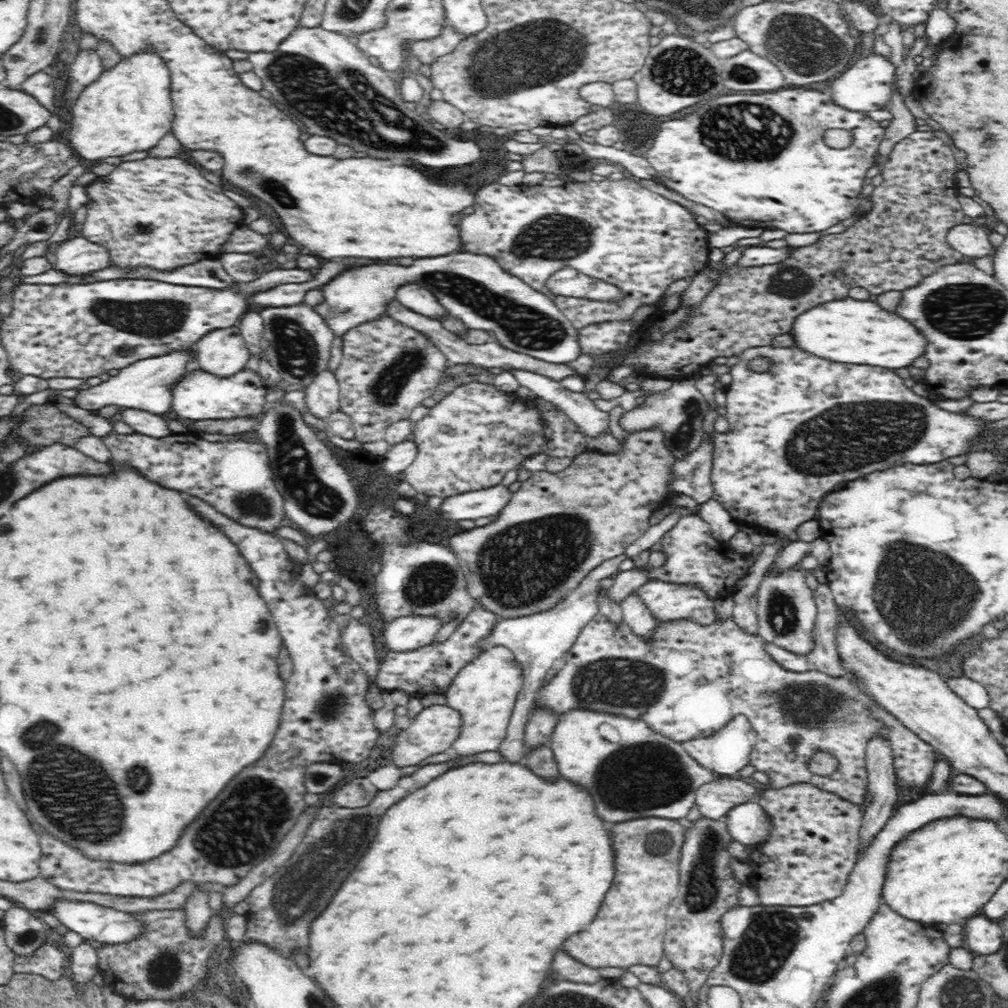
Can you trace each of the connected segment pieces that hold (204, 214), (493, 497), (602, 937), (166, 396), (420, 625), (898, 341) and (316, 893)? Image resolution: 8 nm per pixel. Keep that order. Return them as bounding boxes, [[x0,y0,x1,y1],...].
[[80,156,244,278],[438,483,512,522],[564,817,684,969],[74,346,196,417],[384,614,444,652],[790,300,926,368],[242,760,456,957]]

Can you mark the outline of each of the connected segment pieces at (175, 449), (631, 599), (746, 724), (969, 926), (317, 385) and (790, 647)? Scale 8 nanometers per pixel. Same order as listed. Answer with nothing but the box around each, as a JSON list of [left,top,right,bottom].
[[101,431,285,536],[621,591,655,638],[682,715,756,776],[964,914,1002,955],[306,369,341,421],[754,568,817,655]]

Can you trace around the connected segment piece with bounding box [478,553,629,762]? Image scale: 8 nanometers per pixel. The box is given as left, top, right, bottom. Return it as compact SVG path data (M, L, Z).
M622 553L610 560L604 560L594 570L591 570L581 581L580 584L567 592L568 596L560 601L554 608L536 613L533 615L501 619L494 624L490 634L478 642L480 654L490 647L505 646L511 650L522 665L523 683L519 690L518 698L514 703L512 714L506 728L506 736L500 744L498 751L503 756L504 761L523 762L523 756L527 752L524 742L525 728L529 719L529 714L533 709L536 692L542 686L542 680L546 672L552 668L552 662L558 657L562 657L577 639L579 632L599 614L598 592L600 586L598 581L602 578L614 577L619 573L619 564L628 559L629 556Z

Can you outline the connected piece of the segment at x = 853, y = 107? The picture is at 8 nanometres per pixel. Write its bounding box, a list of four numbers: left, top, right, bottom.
[830,53,895,112]

